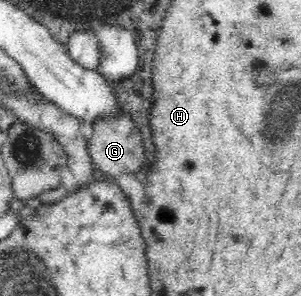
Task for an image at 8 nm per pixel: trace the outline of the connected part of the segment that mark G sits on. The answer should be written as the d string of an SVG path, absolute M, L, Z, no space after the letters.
M112 113L98 117L87 129L88 153L93 165L109 179L115 179L122 173L136 173L142 167L144 143L140 130L127 113Z

